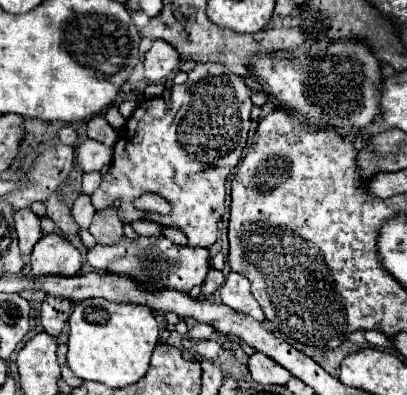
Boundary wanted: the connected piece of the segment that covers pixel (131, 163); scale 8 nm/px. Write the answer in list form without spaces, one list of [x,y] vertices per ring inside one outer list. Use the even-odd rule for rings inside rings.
[[[208,62],[208,64],[196,64],[194,70],[188,72],[188,80],[180,86],[174,86],[172,88],[172,94],[170,94],[170,108],[166,104],[164,98],[152,98],[152,100],[144,100],[142,104],[138,104],[138,108],[134,110],[134,114],[128,118],[126,126],[120,130],[120,138],[114,146],[114,162],[112,162],[112,168],[102,176],[102,184],[98,186],[98,190],[90,196],[92,198],[92,204],[96,210],[102,210],[102,208],[108,208],[112,206],[114,200],[120,200],[120,220],[122,222],[128,222],[132,224],[134,220],[150,220],[150,222],[156,222],[160,226],[172,226],[172,228],[178,228],[186,234],[188,238],[188,244],[190,246],[210,246],[216,242],[218,238],[218,222],[224,214],[224,204],[226,204],[226,178],[232,174],[232,170],[236,168],[240,156],[242,156],[242,150],[246,146],[246,136],[248,136],[248,128],[250,128],[250,108],[252,108],[252,100],[250,100],[250,88],[246,86],[246,82],[232,74],[224,64],[218,64],[218,62]],[[144,192],[156,192],[160,196],[164,196],[172,206],[172,214],[170,216],[160,216],[160,214],[152,214],[152,212],[140,212],[134,208],[134,198],[142,196]]]

